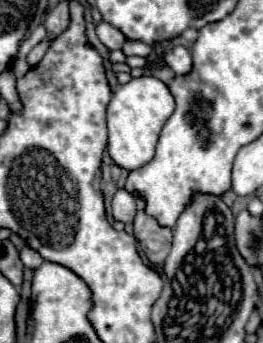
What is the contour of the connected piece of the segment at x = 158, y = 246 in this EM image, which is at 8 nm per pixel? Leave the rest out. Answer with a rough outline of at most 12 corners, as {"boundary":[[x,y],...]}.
{"boundary":[[136,195],[138,213],[134,237],[152,263],[164,263],[172,231],[144,213]]}

